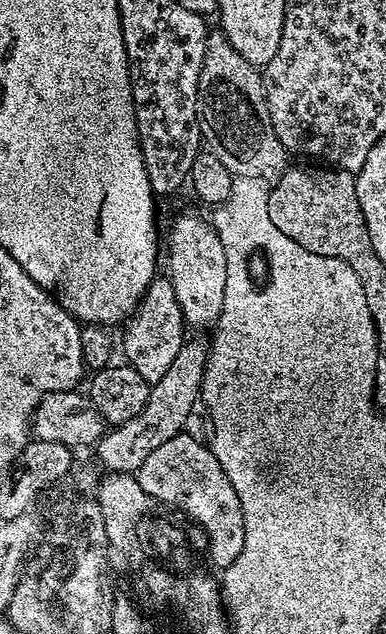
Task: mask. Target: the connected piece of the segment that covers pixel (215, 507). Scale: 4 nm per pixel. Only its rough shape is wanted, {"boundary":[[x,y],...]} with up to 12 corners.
{"boundary":[[186,431],[136,476],[206,532],[221,571],[244,547],[244,511],[220,459]]}

